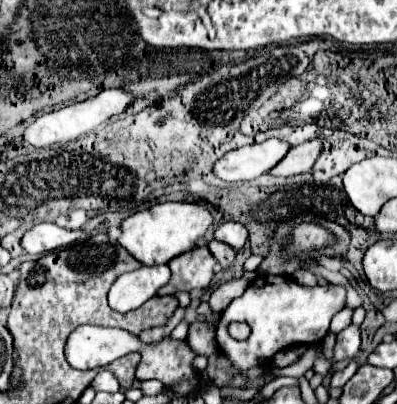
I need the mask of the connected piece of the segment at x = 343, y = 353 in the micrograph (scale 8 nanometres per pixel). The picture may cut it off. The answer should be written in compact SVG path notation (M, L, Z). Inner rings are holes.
M351 324L345 330L341 330L337 334L337 344L333 348L333 362L341 362L341 360L355 358L355 354L359 352L359 344L361 344L359 326Z

